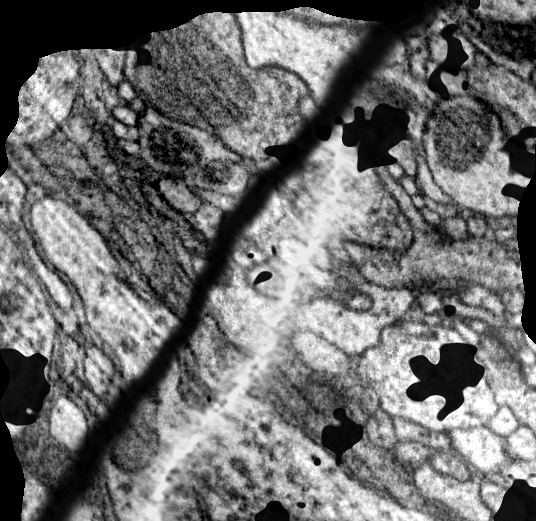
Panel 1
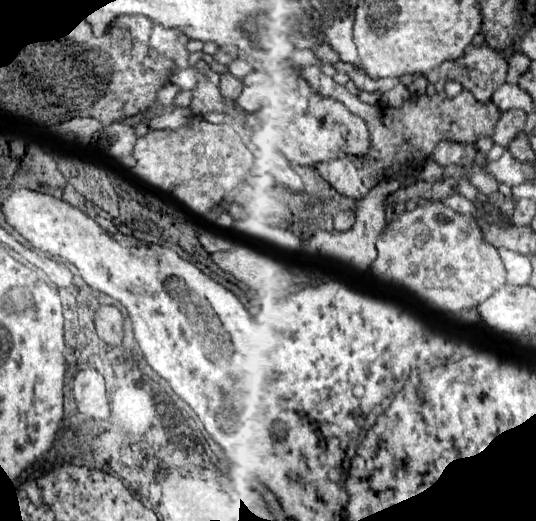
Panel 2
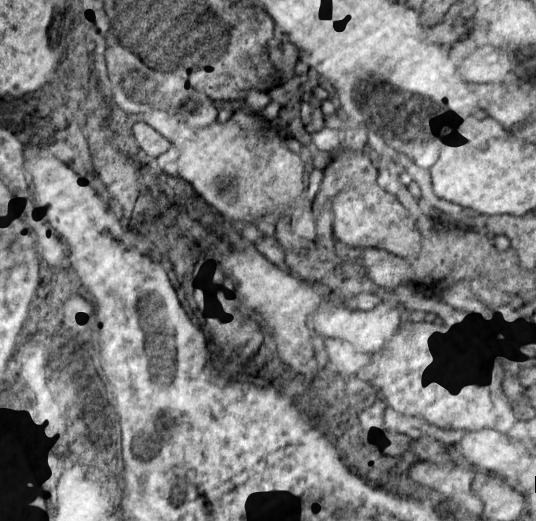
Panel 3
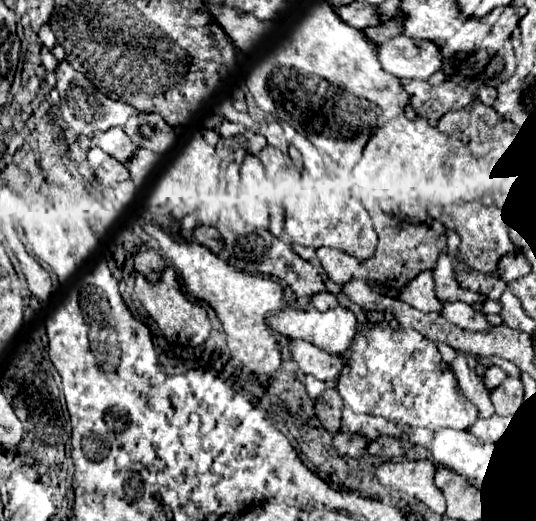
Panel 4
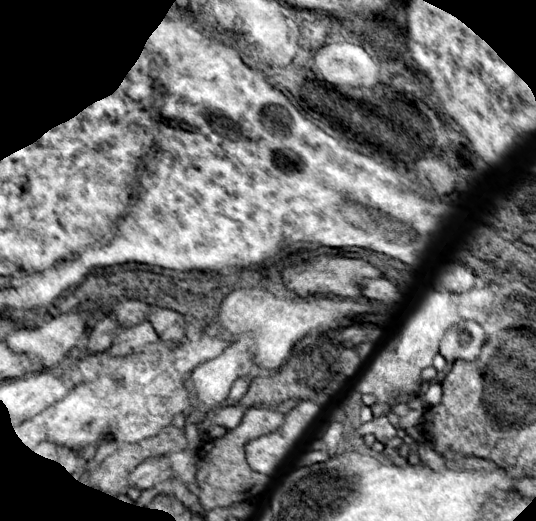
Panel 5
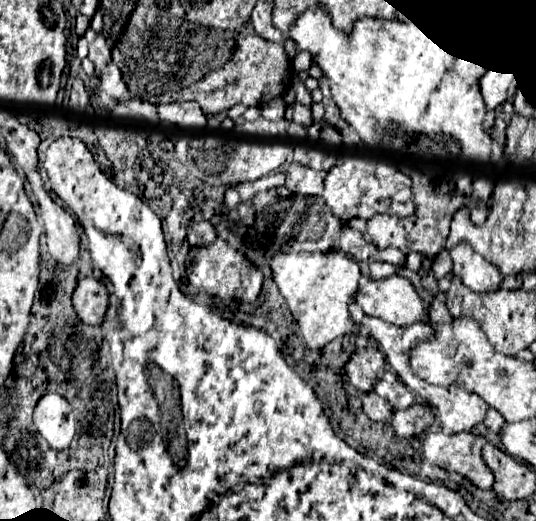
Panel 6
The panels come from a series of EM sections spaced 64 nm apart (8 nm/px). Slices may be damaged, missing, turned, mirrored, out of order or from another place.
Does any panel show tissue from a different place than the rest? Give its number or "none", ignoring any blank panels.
none

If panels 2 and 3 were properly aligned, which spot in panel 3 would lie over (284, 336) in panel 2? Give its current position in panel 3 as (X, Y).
(217, 420)

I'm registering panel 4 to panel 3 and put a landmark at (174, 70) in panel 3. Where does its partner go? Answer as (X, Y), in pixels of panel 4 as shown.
(129, 96)

